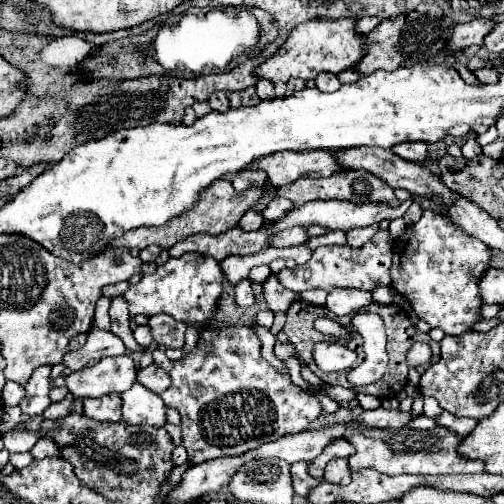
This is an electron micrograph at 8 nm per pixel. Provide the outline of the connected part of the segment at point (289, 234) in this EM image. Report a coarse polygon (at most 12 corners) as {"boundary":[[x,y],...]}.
{"boundary":[[288,228],[276,238],[272,246],[300,246],[310,240],[304,228]]}

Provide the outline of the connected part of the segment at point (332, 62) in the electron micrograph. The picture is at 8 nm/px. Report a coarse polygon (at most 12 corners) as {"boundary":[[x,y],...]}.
{"boundary":[[310,20],[254,70],[274,84],[338,74],[364,56],[356,22]]}

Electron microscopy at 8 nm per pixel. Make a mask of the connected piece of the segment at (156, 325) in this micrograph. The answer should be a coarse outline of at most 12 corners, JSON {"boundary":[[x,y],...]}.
{"boundary":[[168,314],[152,316],[154,342],[184,346],[186,326]]}

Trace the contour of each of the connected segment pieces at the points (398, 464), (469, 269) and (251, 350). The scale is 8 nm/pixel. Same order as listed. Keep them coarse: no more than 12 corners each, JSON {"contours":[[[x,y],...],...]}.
{"contours":[[[352,430],[350,470],[484,474],[456,432]],[[424,210],[394,242],[392,288],[460,336],[492,254]],[[210,326],[154,364],[192,464],[322,414],[250,326]]]}

